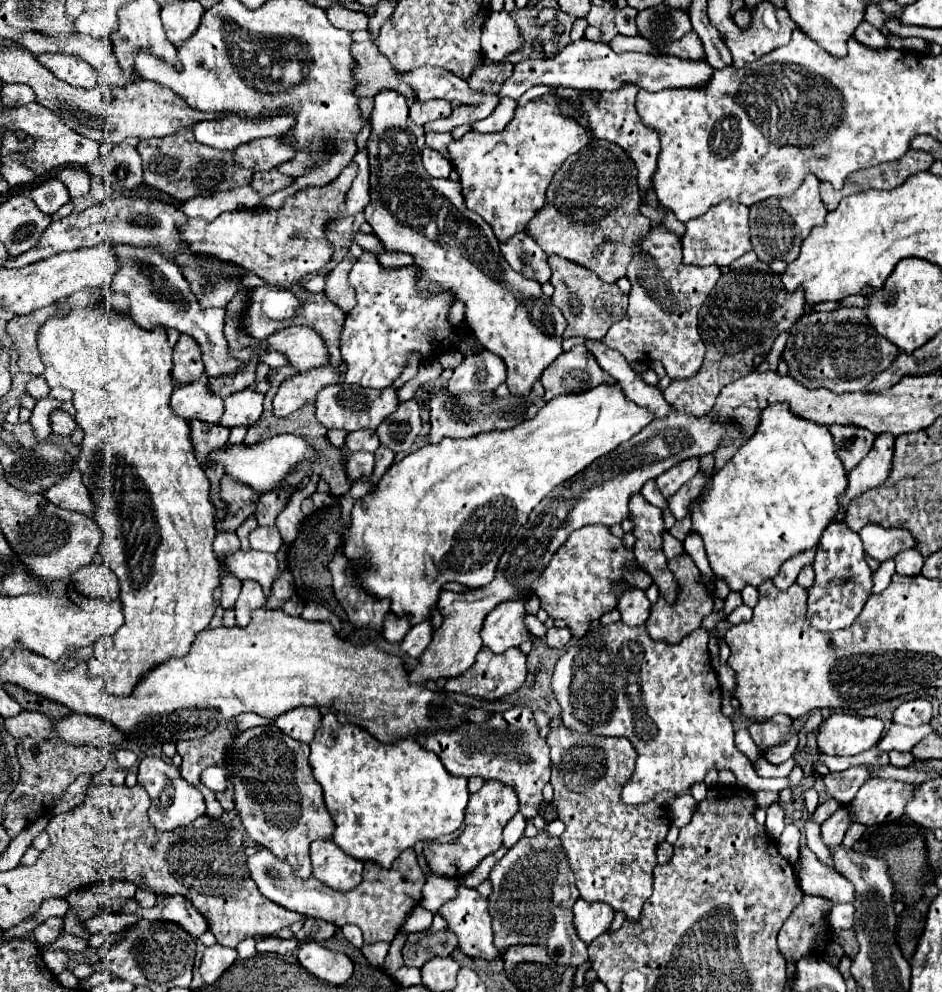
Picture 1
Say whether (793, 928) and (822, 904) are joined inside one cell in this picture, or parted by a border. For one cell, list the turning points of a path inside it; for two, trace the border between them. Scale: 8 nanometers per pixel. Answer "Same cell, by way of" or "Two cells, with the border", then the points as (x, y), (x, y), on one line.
Same cell, by way of (807, 912)

